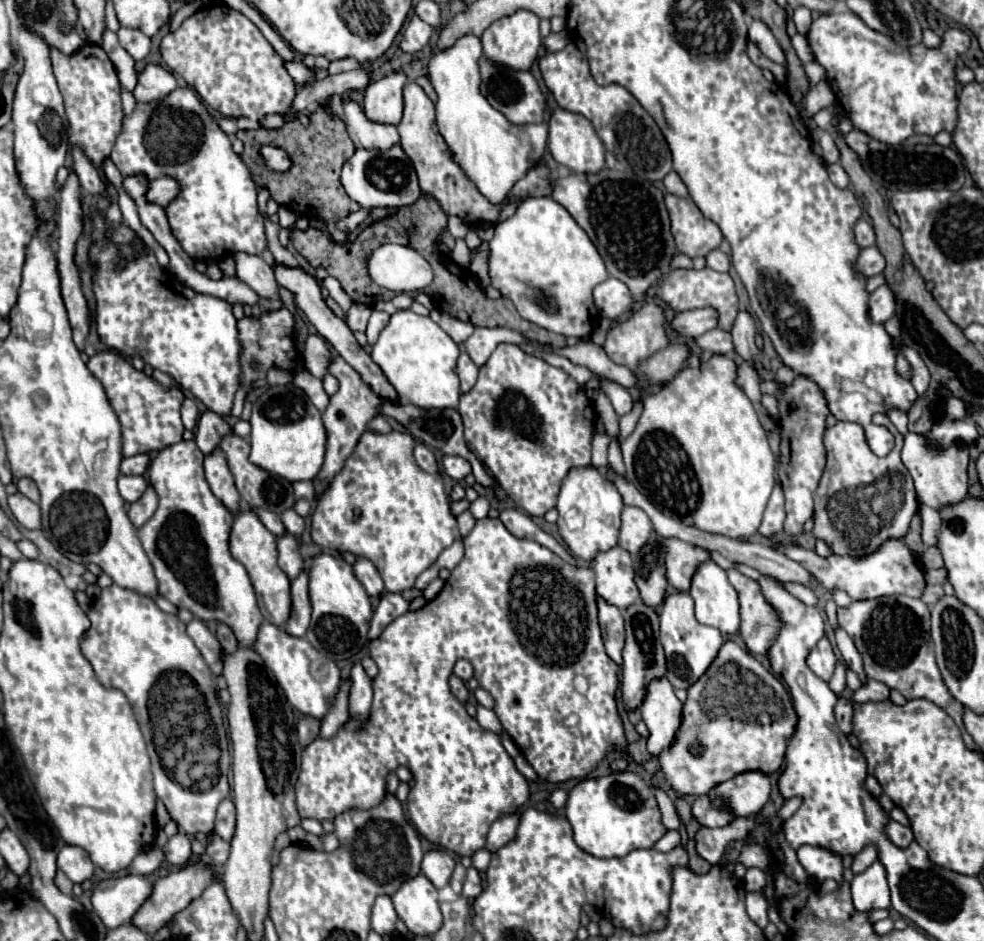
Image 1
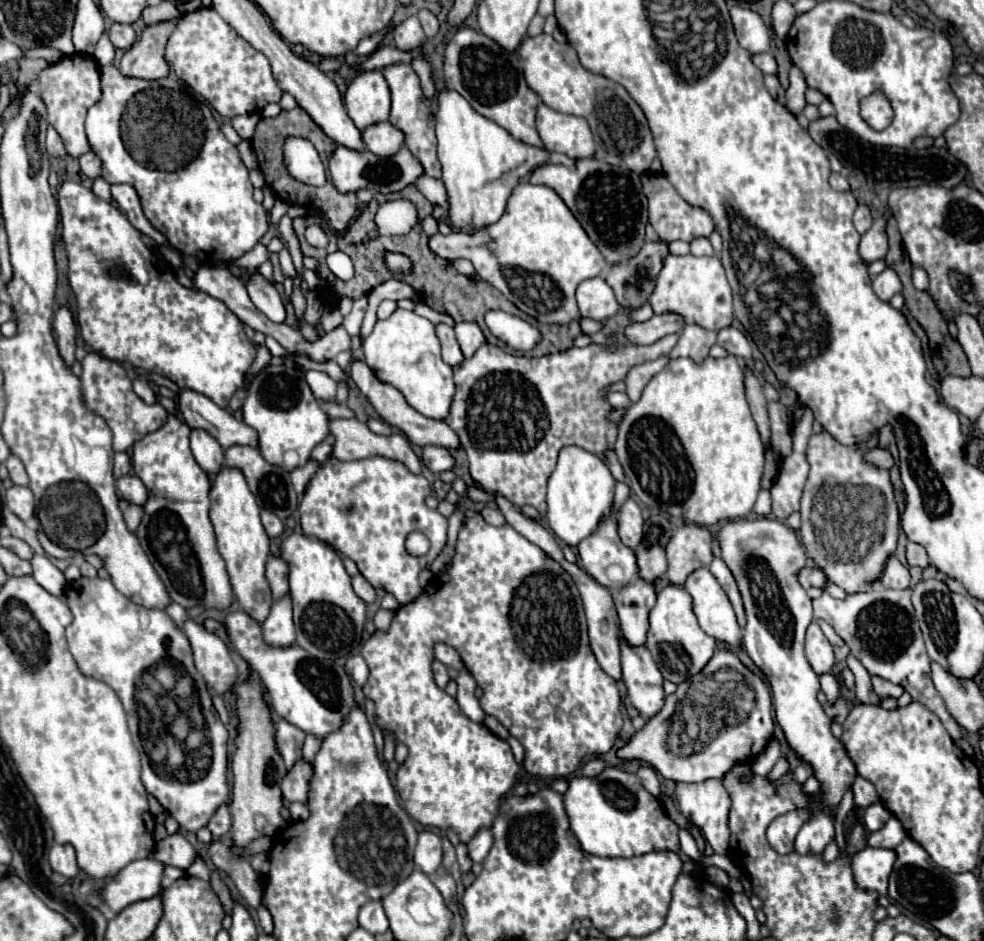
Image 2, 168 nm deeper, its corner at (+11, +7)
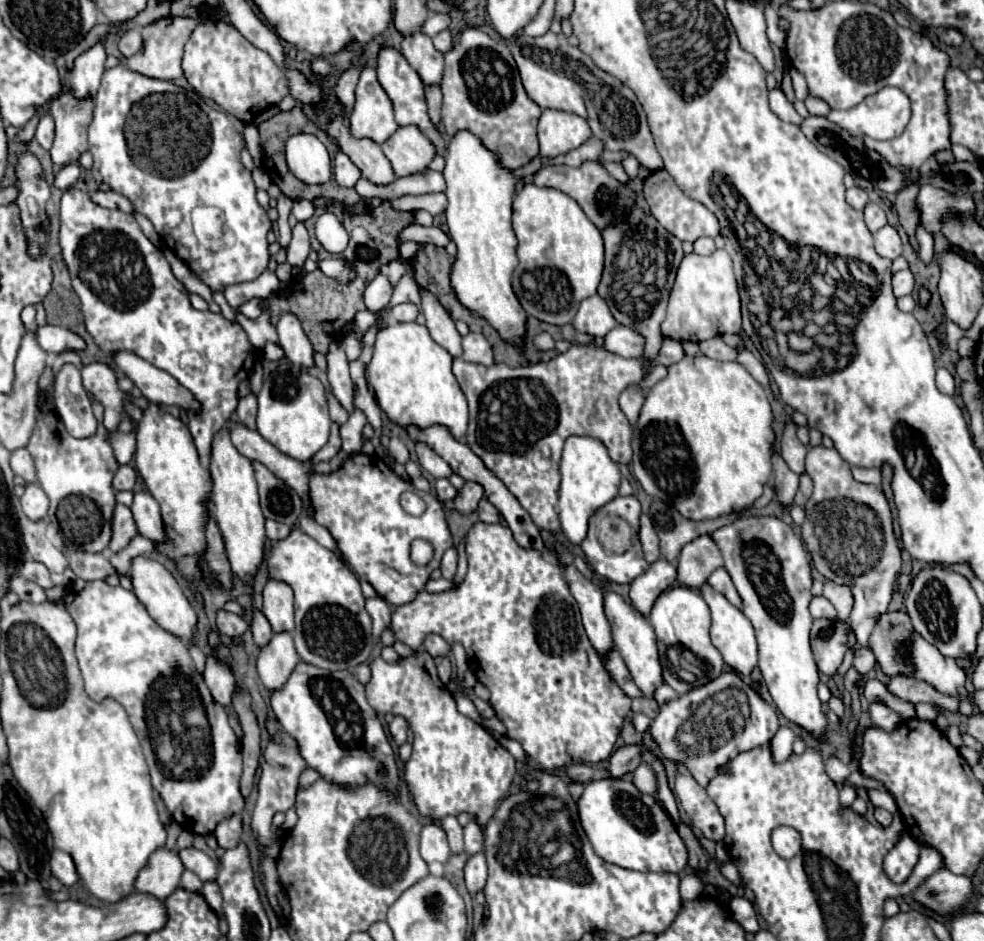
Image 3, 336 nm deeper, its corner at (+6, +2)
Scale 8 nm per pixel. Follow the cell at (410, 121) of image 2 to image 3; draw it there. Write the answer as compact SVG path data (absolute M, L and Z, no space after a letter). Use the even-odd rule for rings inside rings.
M383 46L379 50L379 58L377 58L377 78L379 78L379 84L383 86L383 90L387 92L389 100L393 102L393 110L395 110L395 120L399 126L405 126L405 124L415 124L419 126L437 146L439 154L443 152L445 148L445 142L441 138L441 132L435 130L435 126L431 124L429 116L427 116L427 104L425 104L425 96L423 96L423 82L419 78L419 74L411 68L411 64L405 60L405 56L395 50L395 48L389 48L389 46Z

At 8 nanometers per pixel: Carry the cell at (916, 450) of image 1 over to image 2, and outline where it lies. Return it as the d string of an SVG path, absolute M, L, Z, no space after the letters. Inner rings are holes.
M880 447L874 449L874 451L870 451L870 453L866 455L866 459L868 459L870 463L882 467L882 469L890 469L890 467L894 467L894 463L896 463L896 459L892 457L892 453L890 453L888 449L880 449Z

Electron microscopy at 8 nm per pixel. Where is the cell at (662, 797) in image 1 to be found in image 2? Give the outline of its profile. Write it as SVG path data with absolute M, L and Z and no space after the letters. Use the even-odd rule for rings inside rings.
M640 767L636 775L640 777L644 789L646 789L650 795L660 797L660 793L662 793L662 791L660 791L660 781L658 781L658 775L656 775L656 771L654 771L652 767Z

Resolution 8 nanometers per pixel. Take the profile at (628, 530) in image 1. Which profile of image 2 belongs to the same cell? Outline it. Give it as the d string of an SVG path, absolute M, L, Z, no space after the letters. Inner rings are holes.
M626 499L620 505L616 519L618 519L618 535L620 535L622 543L626 547L634 549L634 545L638 545L638 541L642 541L644 519L642 519L640 505L634 499Z

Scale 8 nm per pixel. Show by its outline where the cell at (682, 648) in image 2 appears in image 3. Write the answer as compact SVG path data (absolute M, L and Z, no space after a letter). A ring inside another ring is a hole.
M675 586L661 592L649 612L649 620L657 634L663 680L679 696L687 694L693 688L705 686L707 682L715 680L723 672L725 662L709 638L709 628L711 628L709 606L703 600L699 590L693 590L687 586Z

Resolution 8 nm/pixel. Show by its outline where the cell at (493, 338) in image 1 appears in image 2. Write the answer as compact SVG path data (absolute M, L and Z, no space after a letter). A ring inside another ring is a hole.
M456 323L454 331L466 359L470 359L478 351L478 347L484 343L484 333L476 323Z

